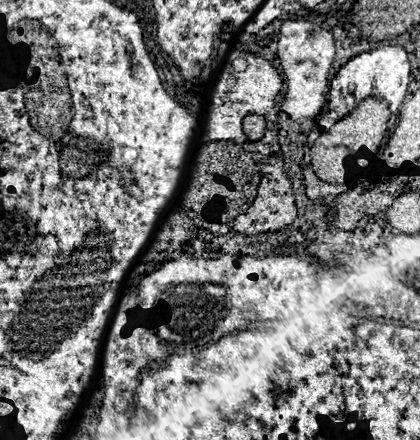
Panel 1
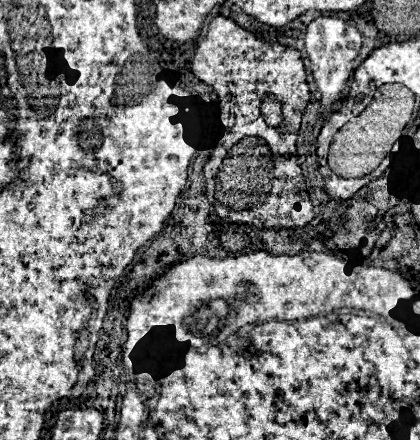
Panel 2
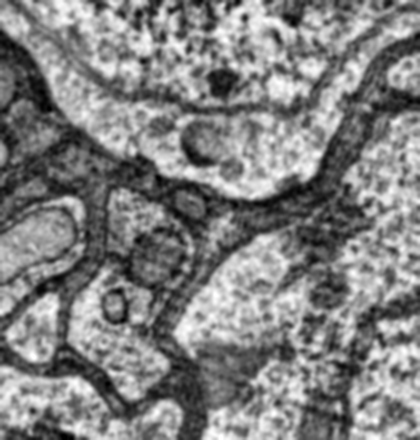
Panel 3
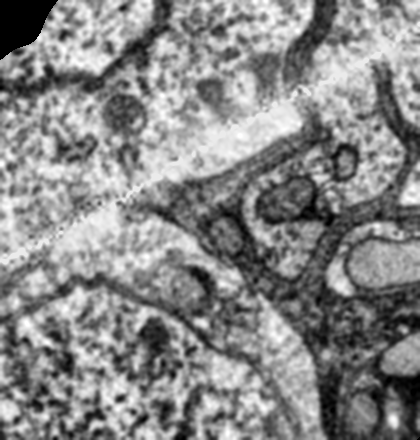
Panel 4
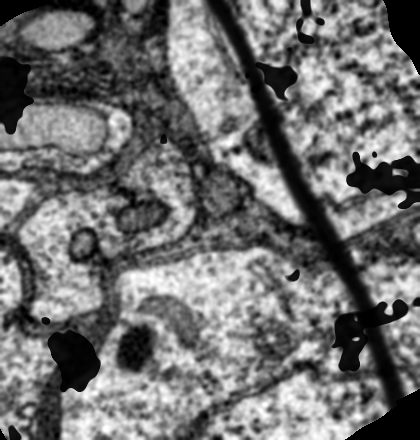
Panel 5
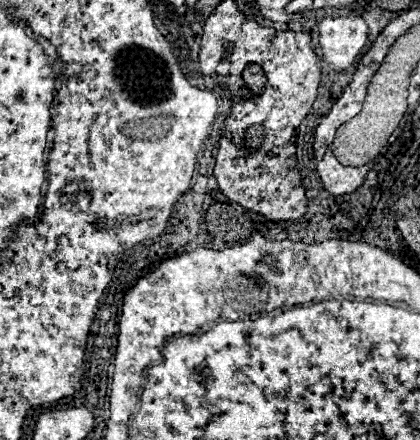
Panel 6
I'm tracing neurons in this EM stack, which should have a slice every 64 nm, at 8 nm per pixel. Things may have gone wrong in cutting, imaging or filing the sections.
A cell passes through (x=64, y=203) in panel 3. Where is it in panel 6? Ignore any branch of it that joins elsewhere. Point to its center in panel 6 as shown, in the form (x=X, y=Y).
(x=340, y=180)

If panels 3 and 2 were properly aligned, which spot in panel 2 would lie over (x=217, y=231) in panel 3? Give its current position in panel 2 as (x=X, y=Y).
(x=197, y=220)

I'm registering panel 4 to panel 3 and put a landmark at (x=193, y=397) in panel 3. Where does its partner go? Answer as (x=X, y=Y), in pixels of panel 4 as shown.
(x=289, y=69)

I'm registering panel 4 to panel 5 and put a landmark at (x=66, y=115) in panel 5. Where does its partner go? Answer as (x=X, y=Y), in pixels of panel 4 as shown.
(x=394, y=274)

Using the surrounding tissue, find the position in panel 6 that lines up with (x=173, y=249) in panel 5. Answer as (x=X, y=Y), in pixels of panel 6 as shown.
(x=206, y=160)

